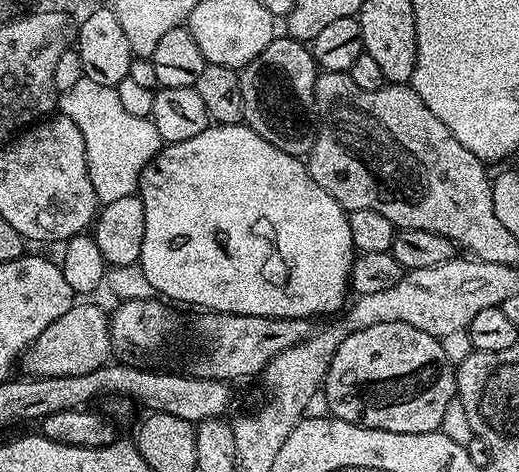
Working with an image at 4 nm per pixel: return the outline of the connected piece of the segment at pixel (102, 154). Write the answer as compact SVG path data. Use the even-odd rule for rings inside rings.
M82 78L70 91L59 94L58 109L82 131L82 143L86 143L86 163L90 183L94 183L94 195L101 206L114 203L114 199L126 199L137 192L142 171L162 148L162 142L154 123L147 117L130 115L118 99L118 91L110 85L94 83L94 79Z

